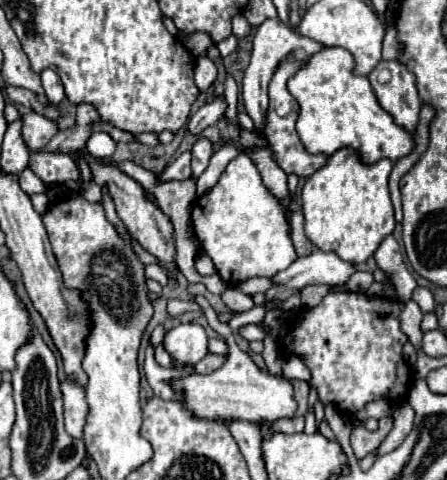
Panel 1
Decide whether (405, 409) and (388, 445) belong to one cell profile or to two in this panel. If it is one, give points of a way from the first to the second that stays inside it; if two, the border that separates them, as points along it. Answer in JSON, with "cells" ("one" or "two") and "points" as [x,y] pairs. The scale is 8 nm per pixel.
{"cells":"one","points":[[392,436]]}

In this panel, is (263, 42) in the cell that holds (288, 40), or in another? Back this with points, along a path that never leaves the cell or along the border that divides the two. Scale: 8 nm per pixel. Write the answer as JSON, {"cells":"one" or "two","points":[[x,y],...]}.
{"cells":"one","points":[[277,48]]}

